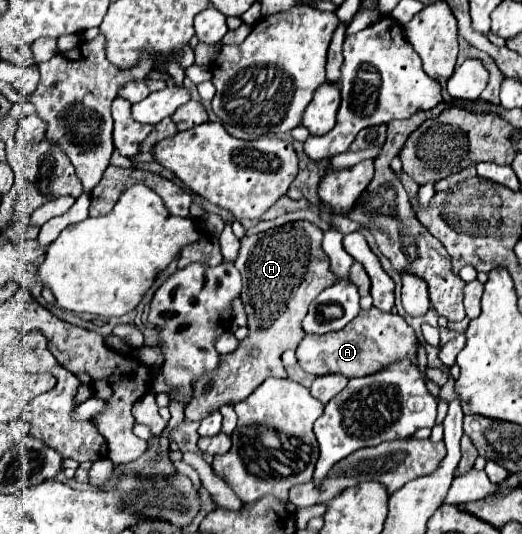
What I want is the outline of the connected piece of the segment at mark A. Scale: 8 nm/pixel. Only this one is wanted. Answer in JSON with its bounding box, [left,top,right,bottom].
[297,306,419,378]

